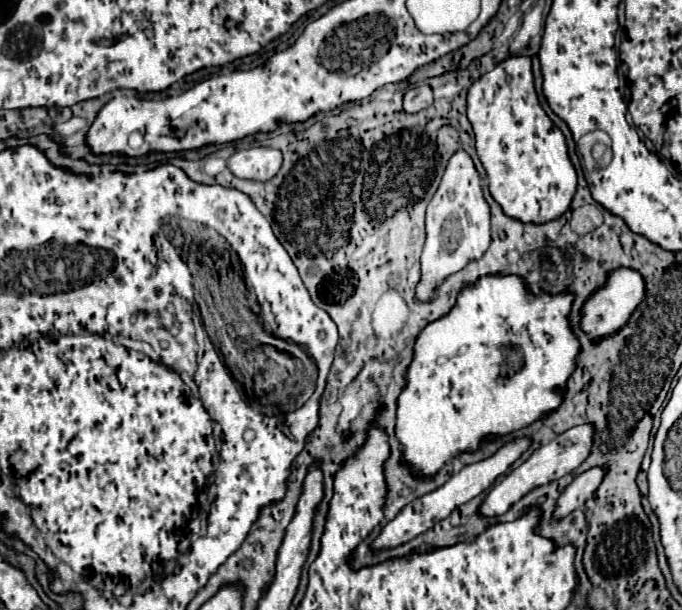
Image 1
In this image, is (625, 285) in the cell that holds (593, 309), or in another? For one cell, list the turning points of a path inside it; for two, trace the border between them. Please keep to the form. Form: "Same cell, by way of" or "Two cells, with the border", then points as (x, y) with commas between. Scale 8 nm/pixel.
Same cell, by way of (607, 295)

